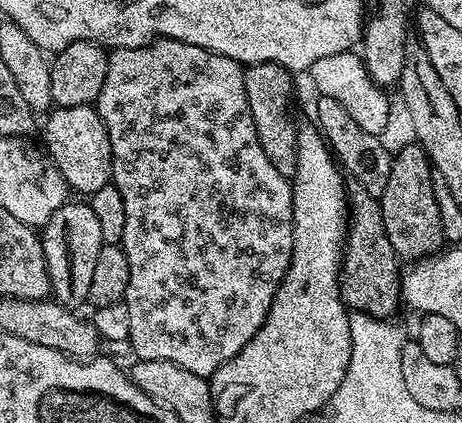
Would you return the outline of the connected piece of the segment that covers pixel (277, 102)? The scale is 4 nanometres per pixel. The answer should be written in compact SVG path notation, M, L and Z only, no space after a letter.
M256 63L245 66L244 69L248 107L252 111L260 147L264 147L264 155L268 155L272 167L276 167L276 171L280 171L280 175L287 179L293 178L298 150L298 125L286 114L290 109L290 96L294 93L290 80L292 80L290 70L276 63Z

